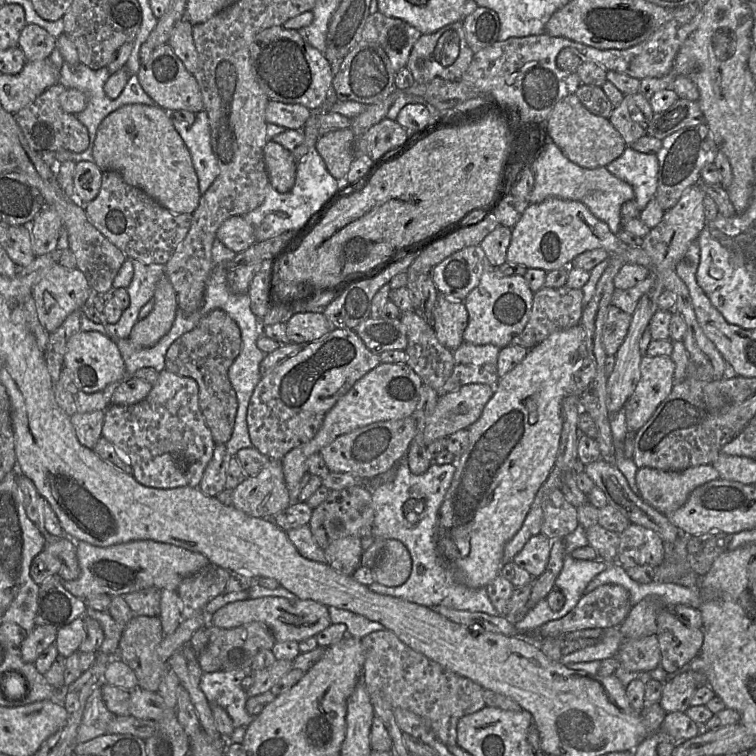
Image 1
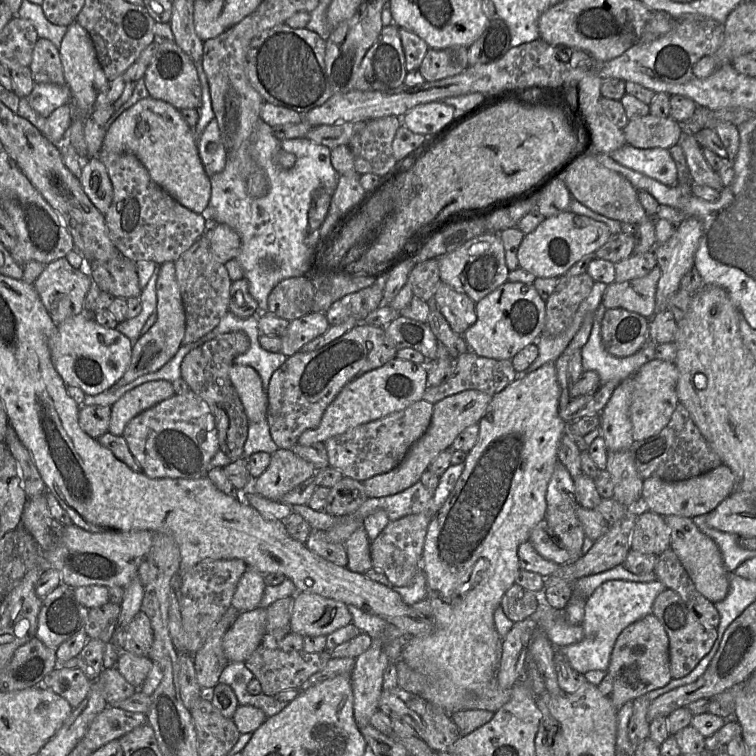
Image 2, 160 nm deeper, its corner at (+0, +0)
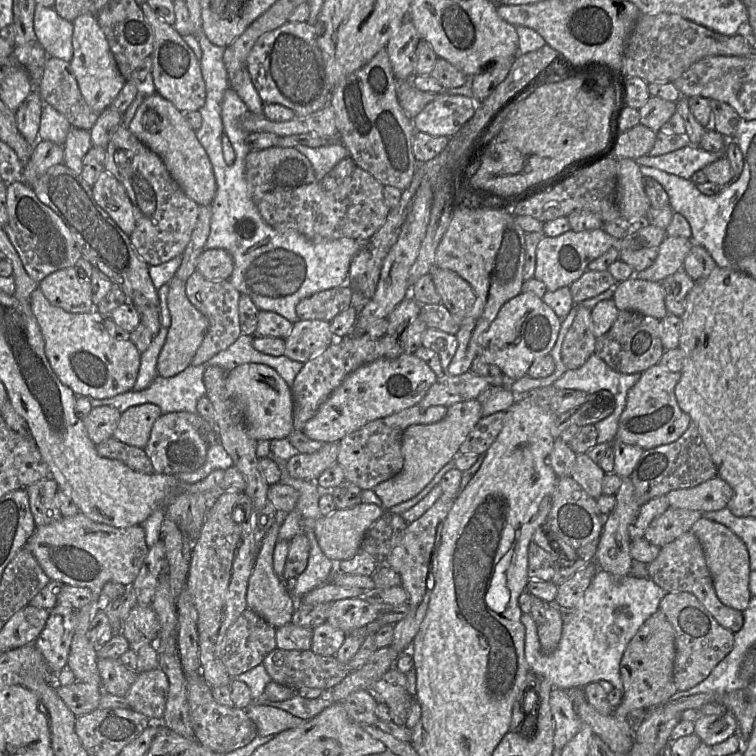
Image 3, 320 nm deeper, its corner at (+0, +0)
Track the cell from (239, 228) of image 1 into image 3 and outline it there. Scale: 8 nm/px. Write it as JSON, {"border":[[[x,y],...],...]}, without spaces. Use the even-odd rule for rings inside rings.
{"border":[[[206,248],[198,257],[195,269],[207,280],[228,280],[234,269],[234,261],[231,254],[224,249]]]}

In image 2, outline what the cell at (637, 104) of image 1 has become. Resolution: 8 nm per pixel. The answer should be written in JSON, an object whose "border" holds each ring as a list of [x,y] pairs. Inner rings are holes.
{"border":[[[646,116],[629,119],[622,129],[626,143],[636,148],[665,148],[679,144],[684,126],[671,117]]]}

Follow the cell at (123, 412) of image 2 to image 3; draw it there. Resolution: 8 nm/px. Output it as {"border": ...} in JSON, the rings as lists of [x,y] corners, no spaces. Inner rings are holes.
{"border":[[[154,404],[132,406],[121,413],[113,438],[144,450],[153,424],[161,415],[161,409]]]}

